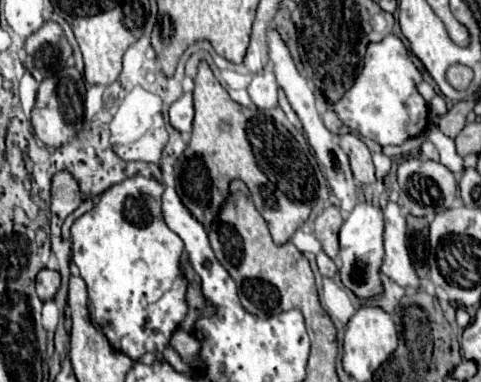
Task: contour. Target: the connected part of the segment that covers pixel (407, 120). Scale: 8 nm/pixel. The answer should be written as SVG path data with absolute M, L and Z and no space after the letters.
M386 35L380 43L370 43L362 75L358 75L354 87L346 91L338 103L328 107L338 113L344 125L358 131L362 137L368 137L382 147L402 145L412 137L412 131L418 135L428 123L428 103L416 91L420 81L422 75L410 61L404 43L396 35Z

